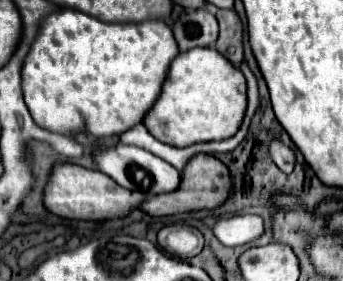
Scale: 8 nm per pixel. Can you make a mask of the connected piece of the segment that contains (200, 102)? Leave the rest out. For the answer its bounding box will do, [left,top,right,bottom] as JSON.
[144,48,246,146]

